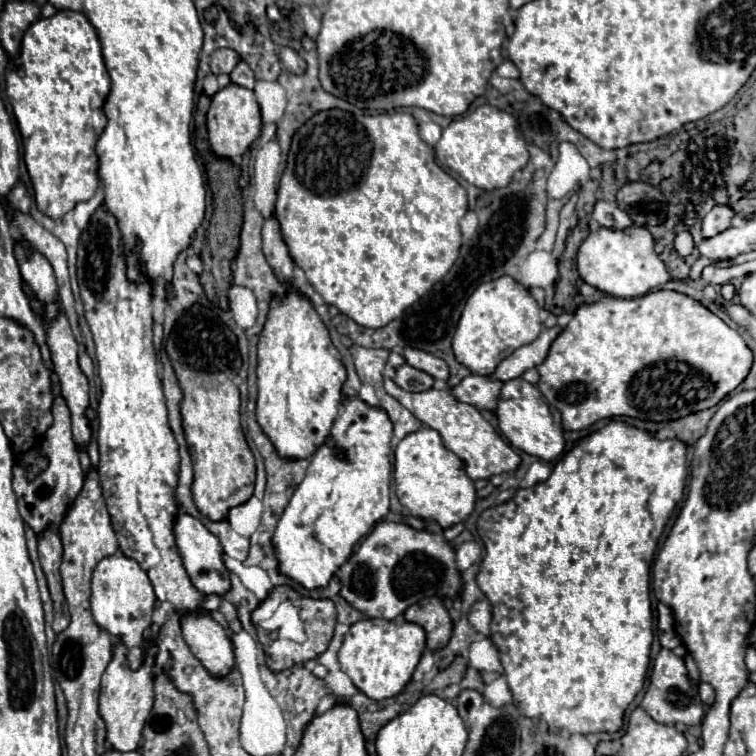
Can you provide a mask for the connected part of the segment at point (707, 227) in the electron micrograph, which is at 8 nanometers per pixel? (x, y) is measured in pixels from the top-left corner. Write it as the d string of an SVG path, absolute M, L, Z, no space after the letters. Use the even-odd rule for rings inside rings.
M716 205L702 219L702 237L714 237L730 227L730 221L736 213L728 205Z

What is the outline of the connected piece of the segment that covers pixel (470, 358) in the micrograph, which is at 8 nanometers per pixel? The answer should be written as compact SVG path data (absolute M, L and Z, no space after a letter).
M510 275L482 283L482 287L478 287L466 301L466 307L458 321L456 335L452 339L456 359L476 375L490 375L494 367L506 355L510 355L510 351L532 343L540 335L542 321L538 317L538 311L540 307L530 291L526 291L526 287L522 287Z

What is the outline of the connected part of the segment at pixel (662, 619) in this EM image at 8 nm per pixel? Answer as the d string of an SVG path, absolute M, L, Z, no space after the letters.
M658 603L656 611L658 611L658 629L660 631L670 631L672 629L672 611L662 603Z

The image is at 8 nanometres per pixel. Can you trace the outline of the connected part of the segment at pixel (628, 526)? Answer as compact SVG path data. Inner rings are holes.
M610 421L608 425L604 425L602 429L590 433L588 437L580 439L574 443L574 447L556 463L556 467L552 469L552 475L542 481L542 483L536 483L534 487L526 487L526 489L518 489L516 491L516 497L510 499L508 503L502 503L502 505L496 505L496 507L490 507L486 509L480 519L478 519L478 533L484 541L484 547L486 547L486 555L482 559L482 565L480 565L480 573L478 573L478 587L482 589L482 593L490 599L490 605L492 605L492 625L490 625L490 639L496 643L498 651L500 651L500 659L502 659L502 665L504 665L504 673L506 673L506 679L508 679L508 685L510 685L510 691L512 691L512 697L518 701L518 707L520 711L526 715L526 717L532 717L544 725L548 725L550 731L556 731L556 729L568 729L568 733L582 733L582 735L588 735L588 733L598 733L598 731L618 731L622 727L622 719L624 719L624 711L626 707L632 703L632 699L636 697L636 693L642 689L645 685L645 681L648 676L648 665L650 665L650 643L652 643L652 611L650 611L650 563L654 559L654 553L656 553L656 547L658 547L658 539L666 527L666 521L670 519L676 503L682 499L684 495L684 487L686 487L686 477L688 477L688 469L686 469L686 445L680 441L680 439L656 439L654 433L650 431L644 431L644 429L638 429L638 427L632 427L624 421Z

